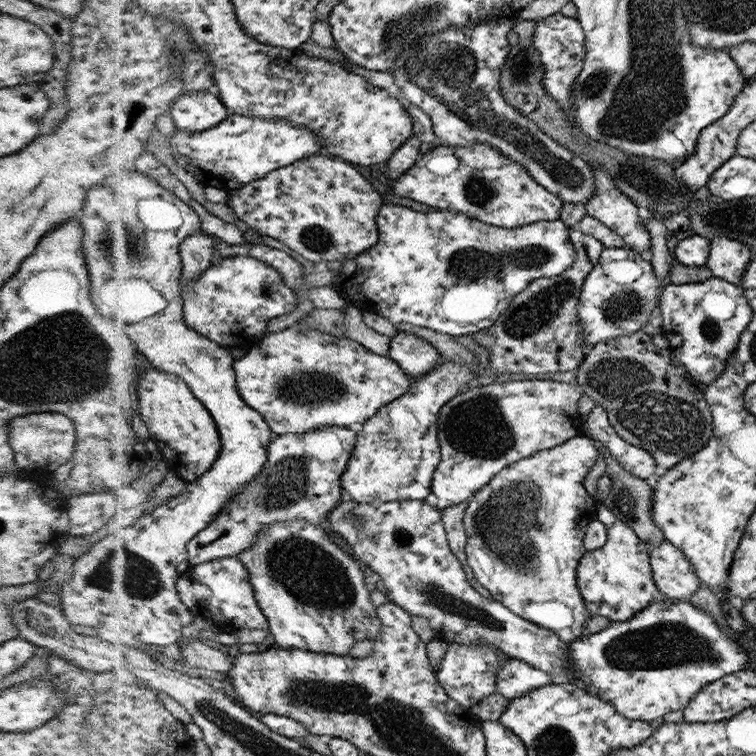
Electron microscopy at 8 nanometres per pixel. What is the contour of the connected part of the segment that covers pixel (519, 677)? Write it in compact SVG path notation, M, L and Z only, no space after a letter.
M507 658L500 666L497 692L509 700L557 681L543 670L518 659Z

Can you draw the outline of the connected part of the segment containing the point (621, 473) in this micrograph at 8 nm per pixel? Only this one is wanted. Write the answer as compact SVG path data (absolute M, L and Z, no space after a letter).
M593 440L594 446L597 447L599 454L605 460L605 474L613 479L613 485L610 492L604 497L604 504L622 522L628 523L637 533L638 538L642 539L649 548L658 546L666 541L661 528L652 520L652 503L653 489L642 478L630 474L613 456L612 453L604 446L603 441Z

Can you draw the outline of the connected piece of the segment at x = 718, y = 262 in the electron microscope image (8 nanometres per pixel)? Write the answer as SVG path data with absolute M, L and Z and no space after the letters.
M726 236L712 238L708 268L716 278L726 279L738 286L749 266L750 246Z

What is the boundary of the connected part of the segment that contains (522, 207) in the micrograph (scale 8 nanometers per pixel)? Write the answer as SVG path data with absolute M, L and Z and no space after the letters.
M478 143L472 147L436 146L433 150L420 156L404 176L394 180L391 194L402 196L433 206L440 211L454 211L470 215L494 226L516 228L540 221L555 221L561 217L561 208L565 204L558 195L546 190L528 175L528 171L517 162L512 162L498 149Z

